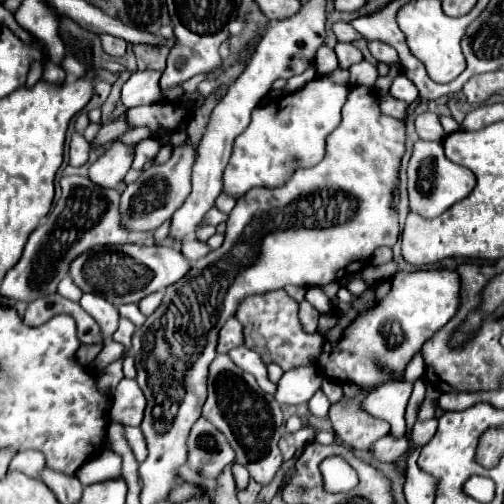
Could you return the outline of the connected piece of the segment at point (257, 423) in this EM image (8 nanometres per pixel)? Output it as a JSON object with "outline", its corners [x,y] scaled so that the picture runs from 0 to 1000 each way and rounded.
{"outline":[[[433,704],[417,724],[405,827],[448,863],[456,887],[468,899],[468,919],[484,923],[508,958],[532,962],[544,950],[544,942],[563,919],[560,899],[552,891],[552,871],[563,851],[556,800],[540,784],[520,780],[504,748],[472,732],[452,704]]]}

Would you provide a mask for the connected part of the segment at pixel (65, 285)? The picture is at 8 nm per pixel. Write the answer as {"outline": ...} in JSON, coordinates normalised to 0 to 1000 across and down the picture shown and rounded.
{"outline":[[[131,550],[131,554],[115,565],[115,581],[119,581],[123,589],[139,593],[139,597],[159,597],[159,589],[163,589],[163,577],[147,565],[147,558],[143,558],[139,550]]]}

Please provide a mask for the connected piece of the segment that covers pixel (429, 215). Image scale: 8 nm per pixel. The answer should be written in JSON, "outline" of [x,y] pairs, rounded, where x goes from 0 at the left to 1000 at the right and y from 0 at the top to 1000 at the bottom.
{"outline":[[[829,276],[817,292],[817,312],[810,319],[810,415],[841,435],[861,435],[881,423],[893,407],[921,395],[940,371],[940,343],[917,327],[885,315],[877,284]]]}

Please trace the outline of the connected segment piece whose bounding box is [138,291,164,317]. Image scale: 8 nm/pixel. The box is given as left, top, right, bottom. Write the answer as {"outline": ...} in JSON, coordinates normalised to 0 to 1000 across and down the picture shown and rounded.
{"outline":[[[313,577],[313,581],[298,585],[298,589],[286,589],[286,593],[274,601],[278,617],[282,617],[290,629],[302,625],[302,621],[313,613],[313,605],[321,601],[321,589],[325,589],[325,577]]]}

